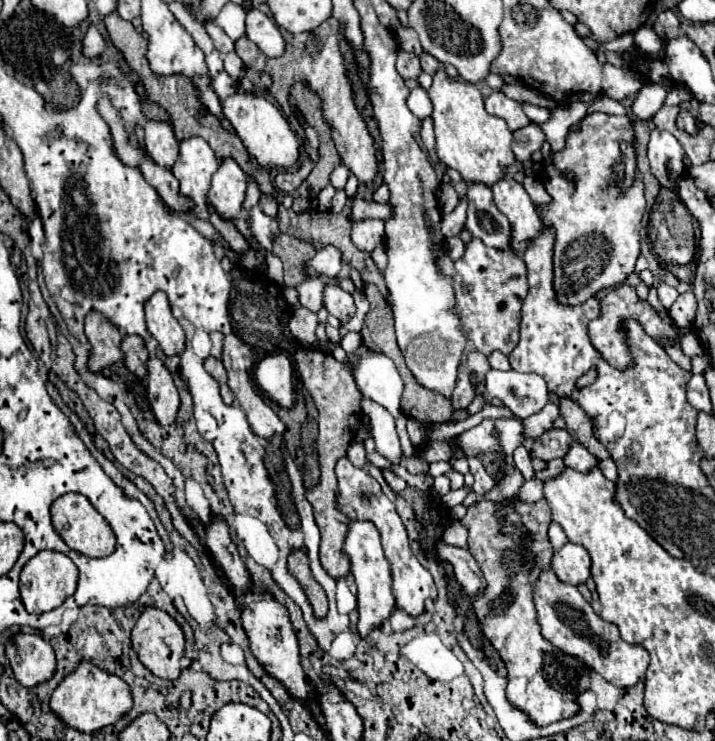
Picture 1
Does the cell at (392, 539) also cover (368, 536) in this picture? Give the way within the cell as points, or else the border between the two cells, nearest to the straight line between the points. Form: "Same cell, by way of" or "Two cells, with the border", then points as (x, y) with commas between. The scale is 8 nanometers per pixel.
Two cells, with the border (350, 519), (365, 519), (373, 522), (377, 527), (385, 556), (391, 565), (392, 589), (396, 600), (396, 609)

